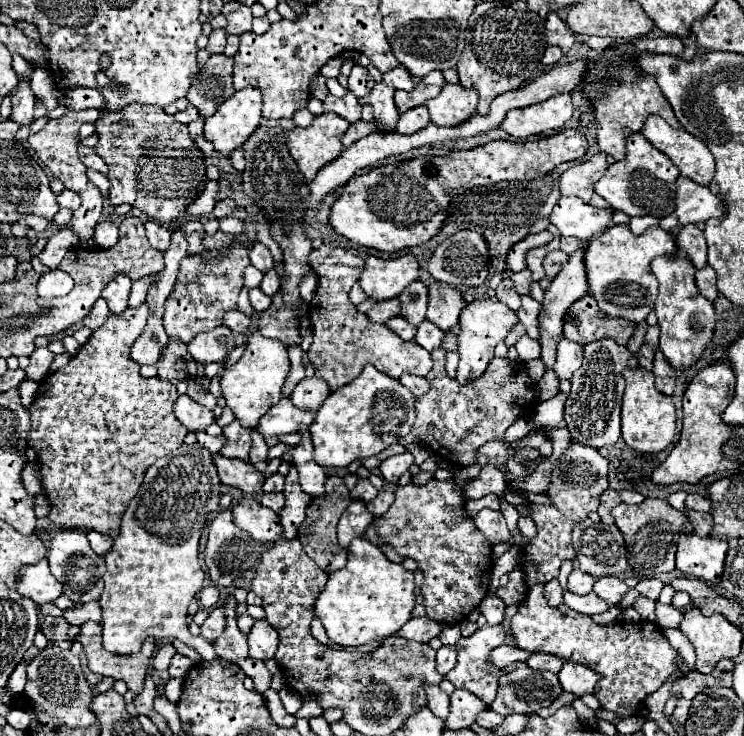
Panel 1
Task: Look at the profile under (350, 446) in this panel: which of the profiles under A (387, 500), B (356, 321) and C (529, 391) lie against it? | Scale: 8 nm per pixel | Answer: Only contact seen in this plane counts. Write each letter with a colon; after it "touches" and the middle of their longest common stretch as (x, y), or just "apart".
A: apart
B: touches (360, 373)
C: touches (412, 423)

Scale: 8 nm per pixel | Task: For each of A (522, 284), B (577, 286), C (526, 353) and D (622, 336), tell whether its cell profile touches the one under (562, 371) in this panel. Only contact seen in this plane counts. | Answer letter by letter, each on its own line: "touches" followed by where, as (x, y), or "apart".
A: apart
B: touches (555, 351)
C: apart
D: touches (572, 341)

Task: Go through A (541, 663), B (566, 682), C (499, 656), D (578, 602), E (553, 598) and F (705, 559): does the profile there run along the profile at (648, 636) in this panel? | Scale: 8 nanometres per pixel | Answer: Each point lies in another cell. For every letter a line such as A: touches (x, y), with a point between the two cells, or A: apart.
A: touches (549, 654)
B: touches (588, 668)
C: touches (523, 650)
D: touches (575, 610)
E: touches (546, 599)
F: apart

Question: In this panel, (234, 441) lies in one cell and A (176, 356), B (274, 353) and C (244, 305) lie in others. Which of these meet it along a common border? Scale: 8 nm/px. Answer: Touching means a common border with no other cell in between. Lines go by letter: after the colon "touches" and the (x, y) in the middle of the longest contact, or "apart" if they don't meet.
A: apart
B: touches (242, 425)
C: apart

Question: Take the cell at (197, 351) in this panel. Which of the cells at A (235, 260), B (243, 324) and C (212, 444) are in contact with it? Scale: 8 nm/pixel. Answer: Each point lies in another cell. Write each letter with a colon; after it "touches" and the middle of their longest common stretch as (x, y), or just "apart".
A: touches (204, 331)
B: touches (228, 329)
C: apart

